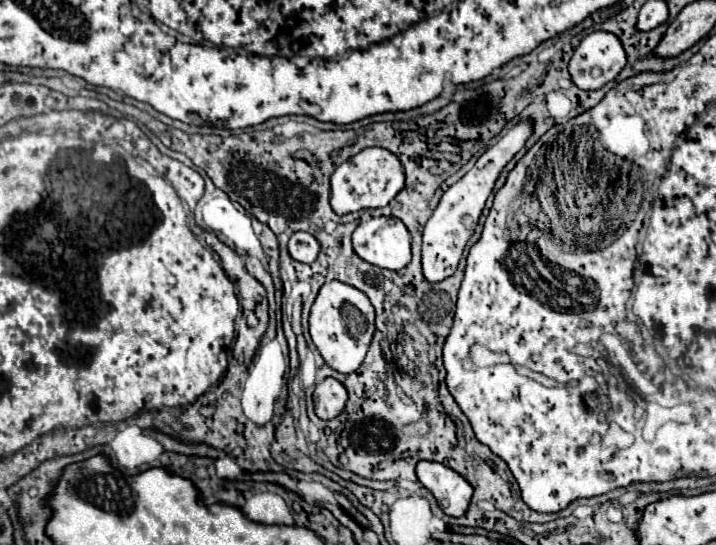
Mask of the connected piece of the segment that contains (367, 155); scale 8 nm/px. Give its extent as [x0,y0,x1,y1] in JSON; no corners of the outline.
[331,147,405,215]

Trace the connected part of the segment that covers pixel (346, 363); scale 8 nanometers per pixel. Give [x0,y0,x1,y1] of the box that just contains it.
[309,281,375,373]

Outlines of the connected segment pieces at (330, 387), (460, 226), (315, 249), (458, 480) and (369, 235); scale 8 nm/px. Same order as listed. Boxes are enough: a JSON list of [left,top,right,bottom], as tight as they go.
[[313,379,347,419],[421,121,531,283],[287,231,319,263],[417,461,473,517],[353,217,411,269]]

